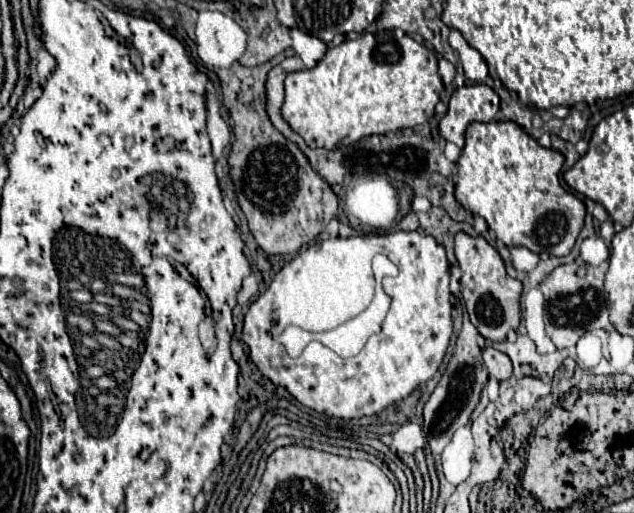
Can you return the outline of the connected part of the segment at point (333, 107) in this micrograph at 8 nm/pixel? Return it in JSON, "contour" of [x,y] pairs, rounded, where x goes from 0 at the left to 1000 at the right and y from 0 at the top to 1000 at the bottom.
{"contour":[[[596,60],[571,64],[565,76],[549,76],[536,88],[517,92],[514,107],[502,119],[498,131],[454,142],[448,173],[448,236],[461,248],[461,255],[476,263],[486,287],[508,287],[524,294],[590,259],[625,259],[672,240],[685,224],[685,209],[694,197],[697,150],[691,142],[688,103],[681,96],[644,68],[628,72],[621,60]]]}

